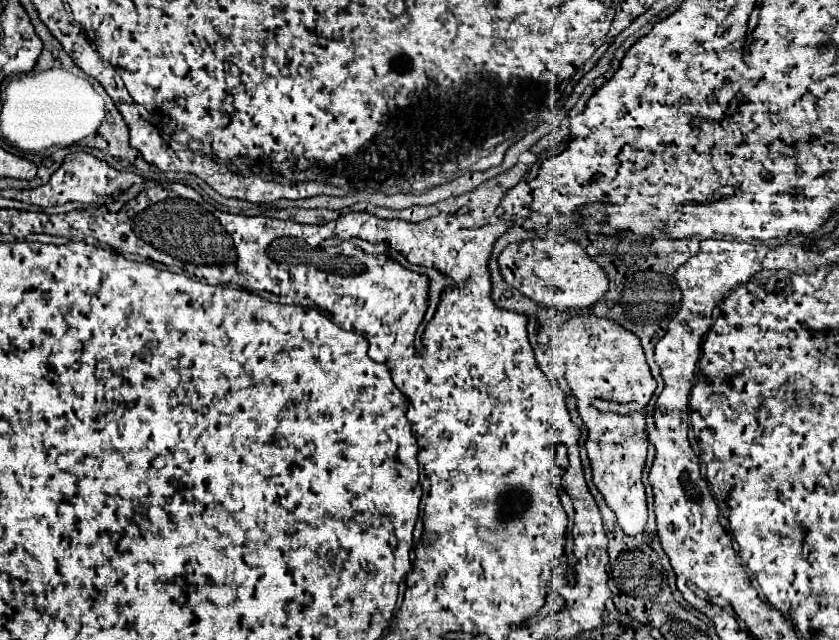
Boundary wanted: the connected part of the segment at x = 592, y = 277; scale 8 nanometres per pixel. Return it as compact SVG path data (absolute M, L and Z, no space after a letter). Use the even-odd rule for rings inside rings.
M564 235L512 243L502 251L498 263L502 277L510 287L557 311L590 307L608 291L608 275L602 271L602 267L590 259L578 243L566 239Z

